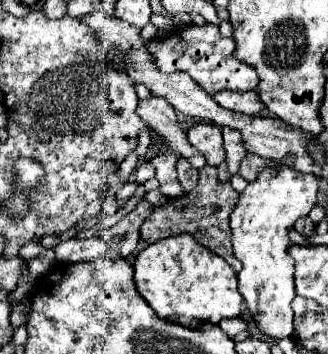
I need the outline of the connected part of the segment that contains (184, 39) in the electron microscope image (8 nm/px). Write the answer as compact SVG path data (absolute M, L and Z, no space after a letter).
M205 23L203 27L199 25L189 25L183 29L173 29L165 39L151 39L147 41L147 49L155 55L157 65L161 71L171 73L171 71L185 71L205 89L209 95L221 91L221 89L255 89L257 87L257 71L235 57L235 41L221 37L217 25Z

